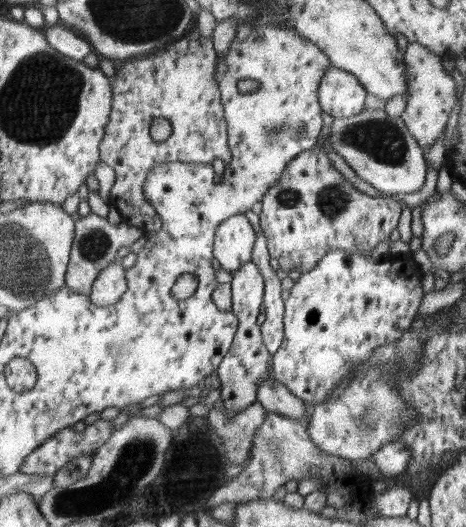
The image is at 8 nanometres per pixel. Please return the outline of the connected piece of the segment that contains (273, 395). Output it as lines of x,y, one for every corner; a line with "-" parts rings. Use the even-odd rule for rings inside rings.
269,376
258,384
256,392
257,401
265,407
266,412
282,414
289,418
309,418
315,412
315,408
302,399
298,399
287,387

